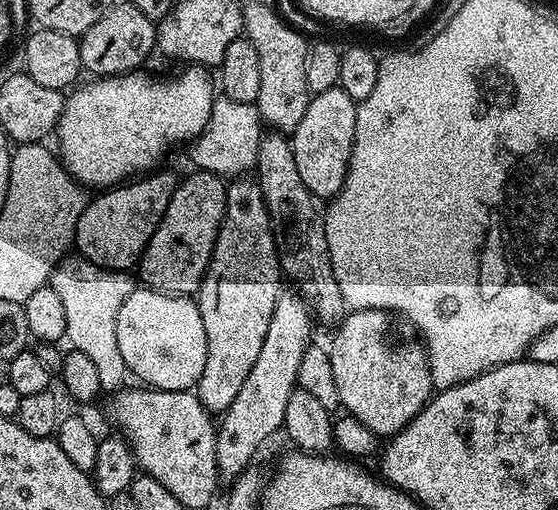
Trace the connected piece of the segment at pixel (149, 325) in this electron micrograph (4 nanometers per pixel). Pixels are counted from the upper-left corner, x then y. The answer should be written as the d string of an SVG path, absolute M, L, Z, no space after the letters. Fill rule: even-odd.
M137 287L119 307L119 319L115 319L115 335L123 363L130 374L138 377L142 386L163 391L189 391L203 375L203 363L207 359L207 331L203 331L203 319L199 315L196 300L189 295L161 293L157 289Z

